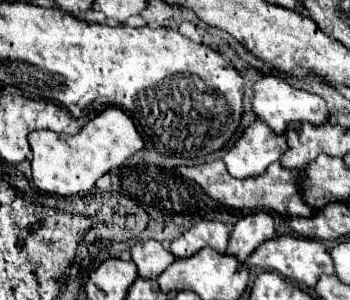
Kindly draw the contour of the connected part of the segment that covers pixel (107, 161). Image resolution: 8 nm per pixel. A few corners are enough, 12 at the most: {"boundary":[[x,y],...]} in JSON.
{"boundary":[[118,107],[78,135],[30,133],[32,181],[88,195],[144,147]]}

